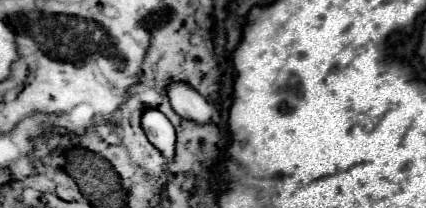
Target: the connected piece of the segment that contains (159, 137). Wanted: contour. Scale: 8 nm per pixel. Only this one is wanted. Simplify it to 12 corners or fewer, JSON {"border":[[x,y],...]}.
{"border":[[145,108],[141,128],[163,156],[175,154],[175,130],[155,108]]}

